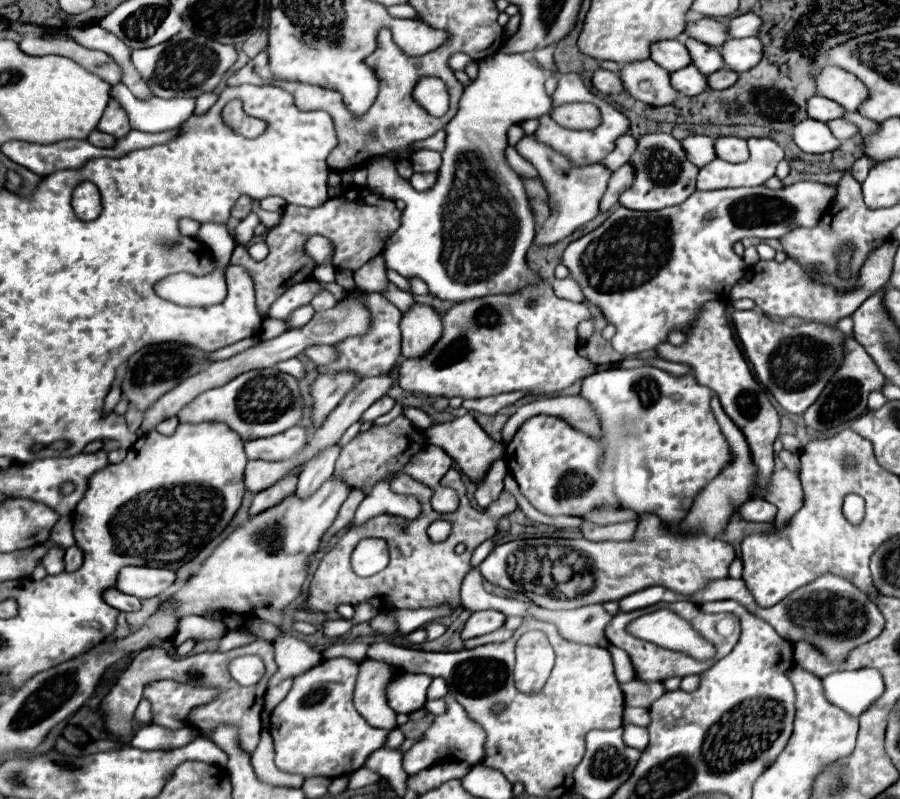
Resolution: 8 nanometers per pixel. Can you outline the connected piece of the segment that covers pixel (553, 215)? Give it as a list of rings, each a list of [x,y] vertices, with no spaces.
[[[524,136],[518,144],[516,144],[518,152],[530,160],[538,172],[540,178],[544,182],[544,188],[548,192],[548,204],[550,204],[550,216],[548,220],[542,222],[540,226],[540,234],[536,236],[536,246],[538,248],[546,248],[546,246],[554,246],[560,240],[568,238],[574,230],[582,228],[584,224],[588,224],[596,214],[598,214],[598,204],[600,198],[606,192],[606,184],[610,180],[610,170],[602,168],[600,164],[584,164],[584,166],[576,166],[570,158],[566,158],[564,154],[552,150],[548,144],[542,144],[536,140],[536,136]]]

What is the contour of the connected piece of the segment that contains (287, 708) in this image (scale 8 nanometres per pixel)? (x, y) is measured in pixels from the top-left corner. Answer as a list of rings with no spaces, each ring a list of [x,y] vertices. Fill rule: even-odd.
[[[332,658],[294,678],[290,692],[270,716],[270,734],[280,770],[336,778],[362,768],[370,754],[386,744],[390,730],[372,728],[354,708],[352,696],[358,668],[360,664],[350,658]]]

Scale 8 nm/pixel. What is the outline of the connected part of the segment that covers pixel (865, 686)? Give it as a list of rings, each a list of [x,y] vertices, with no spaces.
[[[876,668],[836,670],[834,674],[828,674],[822,682],[826,698],[856,720],[884,692],[882,674]]]

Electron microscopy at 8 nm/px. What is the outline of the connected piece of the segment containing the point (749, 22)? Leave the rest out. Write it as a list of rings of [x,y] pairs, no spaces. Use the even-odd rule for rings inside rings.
[[[748,12],[744,16],[734,16],[730,20],[728,32],[732,38],[748,38],[748,36],[756,36],[760,32],[762,20],[760,16],[756,16],[754,12]]]

